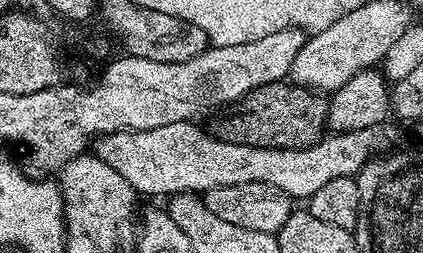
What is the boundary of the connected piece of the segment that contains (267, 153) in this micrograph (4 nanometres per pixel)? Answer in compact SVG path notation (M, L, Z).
M189 120L156 129L118 129L94 138L93 153L109 163L139 195L148 193L151 197L163 198L176 193L203 195L217 187L265 183L285 191L292 199L306 199L313 191L325 187L329 179L355 177L367 161L390 150L395 141L394 127L384 123L352 133L331 133L313 147L304 149L262 149L225 143L195 124Z

